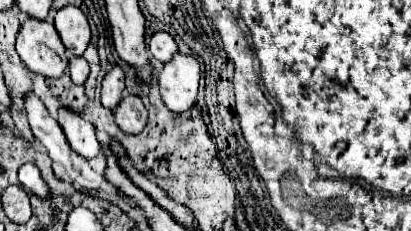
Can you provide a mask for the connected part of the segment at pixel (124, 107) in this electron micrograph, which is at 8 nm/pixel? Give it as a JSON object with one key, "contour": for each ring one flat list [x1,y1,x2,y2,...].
{"contour":[[126,95,114,109,114,117,124,133,140,133,148,123,148,109,138,95]]}

